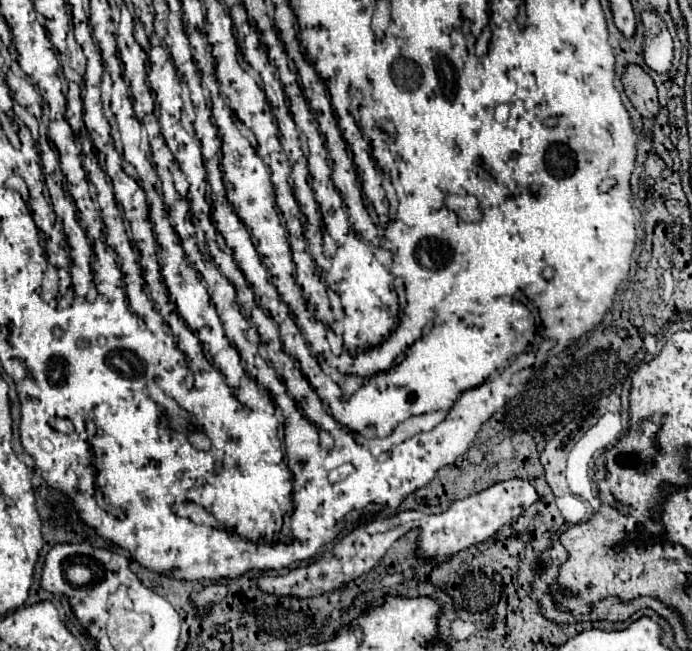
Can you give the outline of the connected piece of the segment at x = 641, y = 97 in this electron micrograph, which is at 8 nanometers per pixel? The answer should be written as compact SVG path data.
M626 66L622 74L622 84L626 88L626 94L634 108L642 114L642 118L654 118L660 110L658 106L658 94L654 80L640 68L640 66Z

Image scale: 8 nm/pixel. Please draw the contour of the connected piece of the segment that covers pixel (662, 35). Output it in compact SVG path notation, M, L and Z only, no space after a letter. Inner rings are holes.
M642 12L642 22L644 22L644 58L646 64L658 72L664 74L672 68L672 58L674 58L674 44L672 44L672 36L668 32L666 22L652 14L652 12Z

